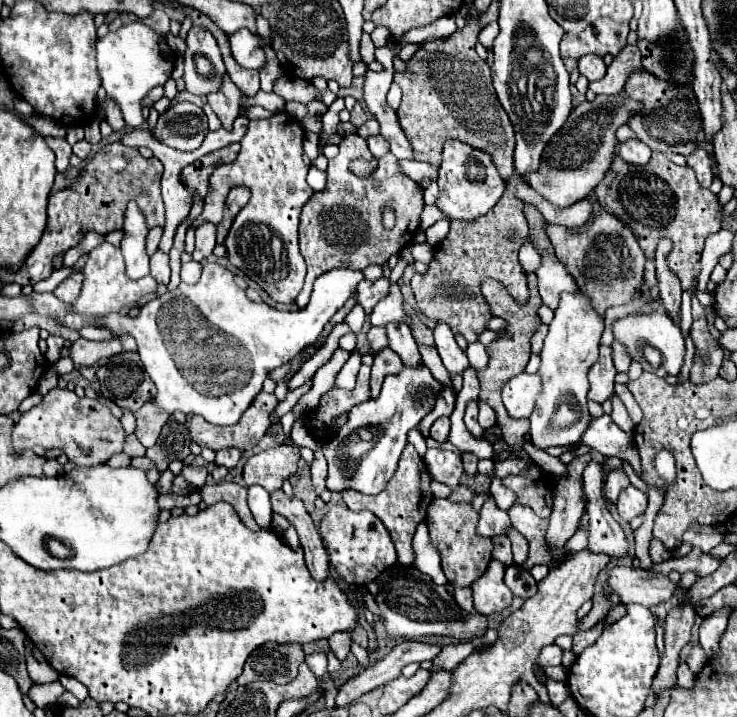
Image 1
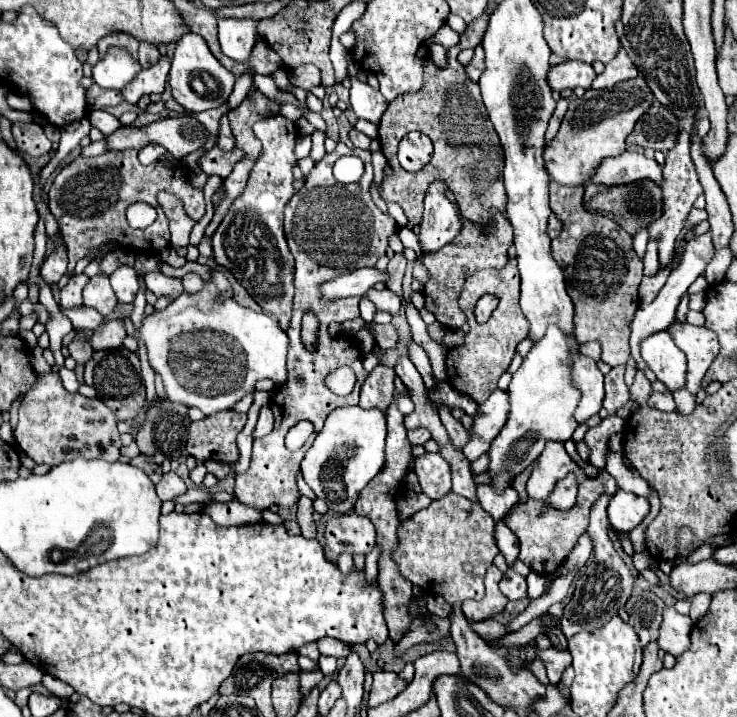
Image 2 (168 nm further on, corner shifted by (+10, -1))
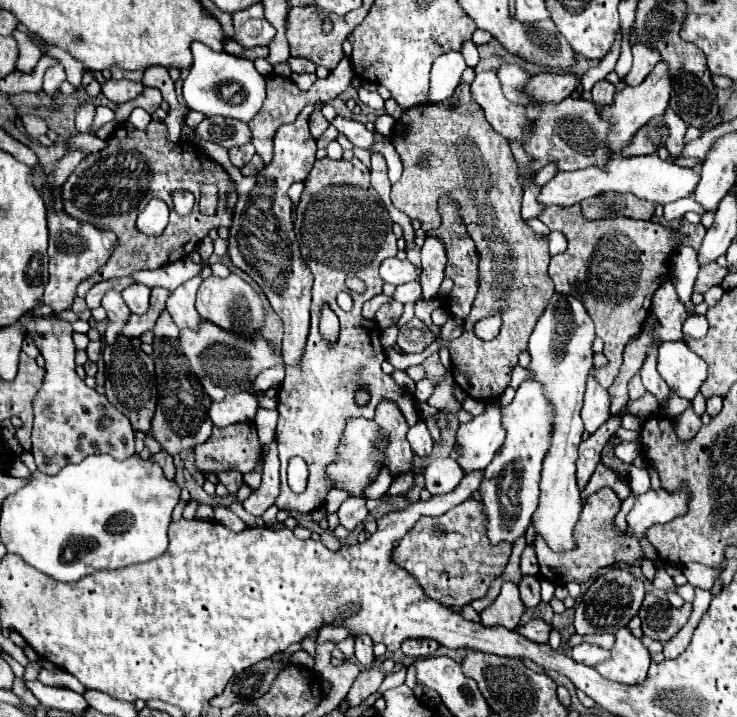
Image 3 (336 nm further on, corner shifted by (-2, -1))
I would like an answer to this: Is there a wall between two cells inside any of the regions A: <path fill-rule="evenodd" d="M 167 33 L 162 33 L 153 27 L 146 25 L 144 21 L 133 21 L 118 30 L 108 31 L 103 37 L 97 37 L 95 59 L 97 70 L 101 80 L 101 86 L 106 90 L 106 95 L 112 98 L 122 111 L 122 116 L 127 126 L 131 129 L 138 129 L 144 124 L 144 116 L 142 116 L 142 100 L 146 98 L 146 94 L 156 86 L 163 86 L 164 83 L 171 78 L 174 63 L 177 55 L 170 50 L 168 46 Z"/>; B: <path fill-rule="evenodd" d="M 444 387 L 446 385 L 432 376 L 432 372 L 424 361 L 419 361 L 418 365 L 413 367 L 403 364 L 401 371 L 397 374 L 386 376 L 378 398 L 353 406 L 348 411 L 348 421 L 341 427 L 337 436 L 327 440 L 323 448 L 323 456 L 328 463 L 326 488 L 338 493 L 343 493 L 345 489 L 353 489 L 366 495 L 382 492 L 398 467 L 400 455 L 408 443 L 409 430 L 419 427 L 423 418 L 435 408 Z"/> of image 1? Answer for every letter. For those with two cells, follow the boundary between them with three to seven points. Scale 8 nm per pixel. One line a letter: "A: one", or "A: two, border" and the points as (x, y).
A: one
B: one

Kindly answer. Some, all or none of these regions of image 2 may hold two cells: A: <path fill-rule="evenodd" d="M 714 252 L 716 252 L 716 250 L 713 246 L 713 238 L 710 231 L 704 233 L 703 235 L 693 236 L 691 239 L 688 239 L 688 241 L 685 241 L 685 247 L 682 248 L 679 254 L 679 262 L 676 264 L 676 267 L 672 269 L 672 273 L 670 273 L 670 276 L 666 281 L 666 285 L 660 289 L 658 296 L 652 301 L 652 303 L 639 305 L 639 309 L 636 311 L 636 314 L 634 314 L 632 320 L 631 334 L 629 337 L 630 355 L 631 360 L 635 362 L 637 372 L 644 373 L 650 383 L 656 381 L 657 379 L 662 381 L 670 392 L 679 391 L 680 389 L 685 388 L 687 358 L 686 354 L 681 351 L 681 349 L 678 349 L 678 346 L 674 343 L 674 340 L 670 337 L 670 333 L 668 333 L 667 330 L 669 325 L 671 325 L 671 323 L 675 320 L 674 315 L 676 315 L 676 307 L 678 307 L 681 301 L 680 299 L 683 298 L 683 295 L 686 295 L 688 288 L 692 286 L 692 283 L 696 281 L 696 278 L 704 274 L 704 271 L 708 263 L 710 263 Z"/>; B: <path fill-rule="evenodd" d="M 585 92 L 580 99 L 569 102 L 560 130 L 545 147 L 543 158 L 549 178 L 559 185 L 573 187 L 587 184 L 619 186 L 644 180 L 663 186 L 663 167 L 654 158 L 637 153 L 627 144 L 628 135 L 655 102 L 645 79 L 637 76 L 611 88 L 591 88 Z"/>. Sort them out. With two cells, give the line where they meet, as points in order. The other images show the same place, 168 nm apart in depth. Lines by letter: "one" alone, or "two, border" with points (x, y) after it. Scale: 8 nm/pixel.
A: two, border (666, 330), (654, 332), (640, 343), (641, 359), (657, 378)
B: two, border (628, 148), (613, 156), (606, 156), (599, 163), (594, 173), (584, 182), (585, 184)

